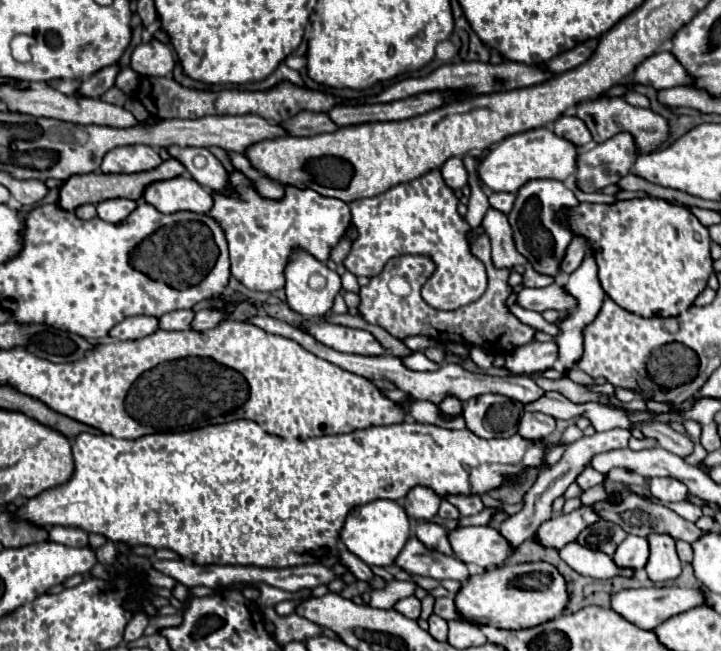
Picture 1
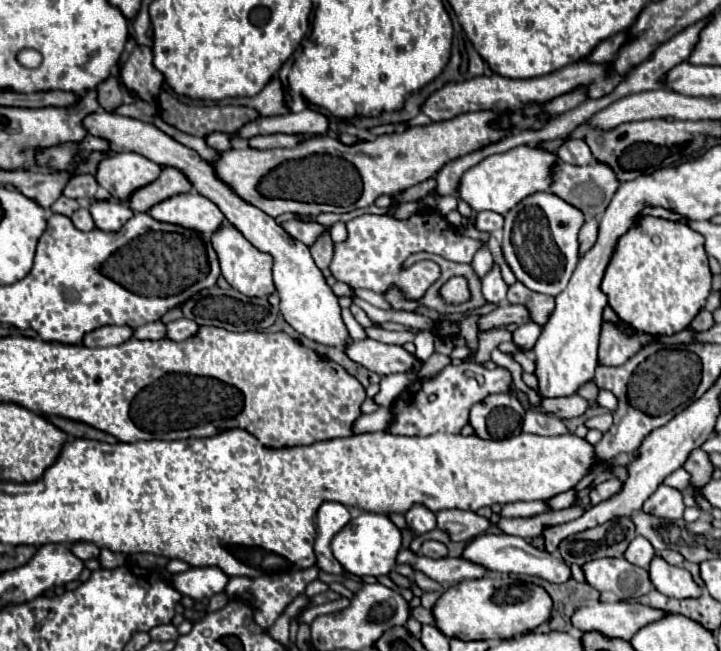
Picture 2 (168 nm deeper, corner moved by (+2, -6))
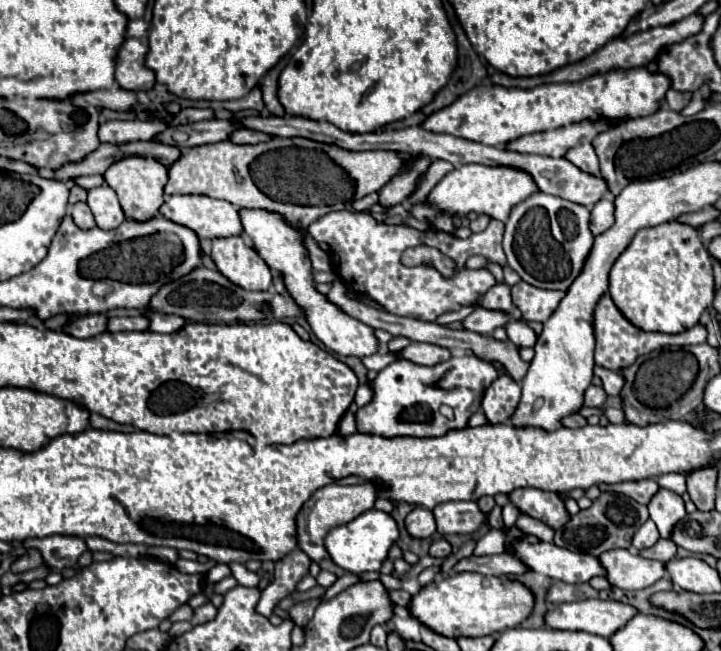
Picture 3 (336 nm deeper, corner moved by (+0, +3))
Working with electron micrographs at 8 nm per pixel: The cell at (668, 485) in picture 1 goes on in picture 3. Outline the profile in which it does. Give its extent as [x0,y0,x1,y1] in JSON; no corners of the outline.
[648,488,686,540]

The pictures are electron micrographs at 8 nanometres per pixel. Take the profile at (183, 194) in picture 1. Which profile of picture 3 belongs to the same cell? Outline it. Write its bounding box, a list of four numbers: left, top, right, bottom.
[160,196,242,238]

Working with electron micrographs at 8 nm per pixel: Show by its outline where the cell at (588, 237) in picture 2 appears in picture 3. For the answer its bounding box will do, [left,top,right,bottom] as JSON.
[590,198,614,236]

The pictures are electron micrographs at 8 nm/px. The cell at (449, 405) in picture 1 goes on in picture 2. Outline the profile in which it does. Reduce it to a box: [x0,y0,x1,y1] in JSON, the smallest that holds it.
[388,363,512,435]

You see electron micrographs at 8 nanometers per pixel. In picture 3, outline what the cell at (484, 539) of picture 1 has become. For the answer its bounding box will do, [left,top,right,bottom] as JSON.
[514,542,604,582]

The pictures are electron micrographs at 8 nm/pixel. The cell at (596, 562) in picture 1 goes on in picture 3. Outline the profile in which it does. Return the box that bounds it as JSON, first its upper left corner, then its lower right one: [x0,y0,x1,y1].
[600,550,666,590]

